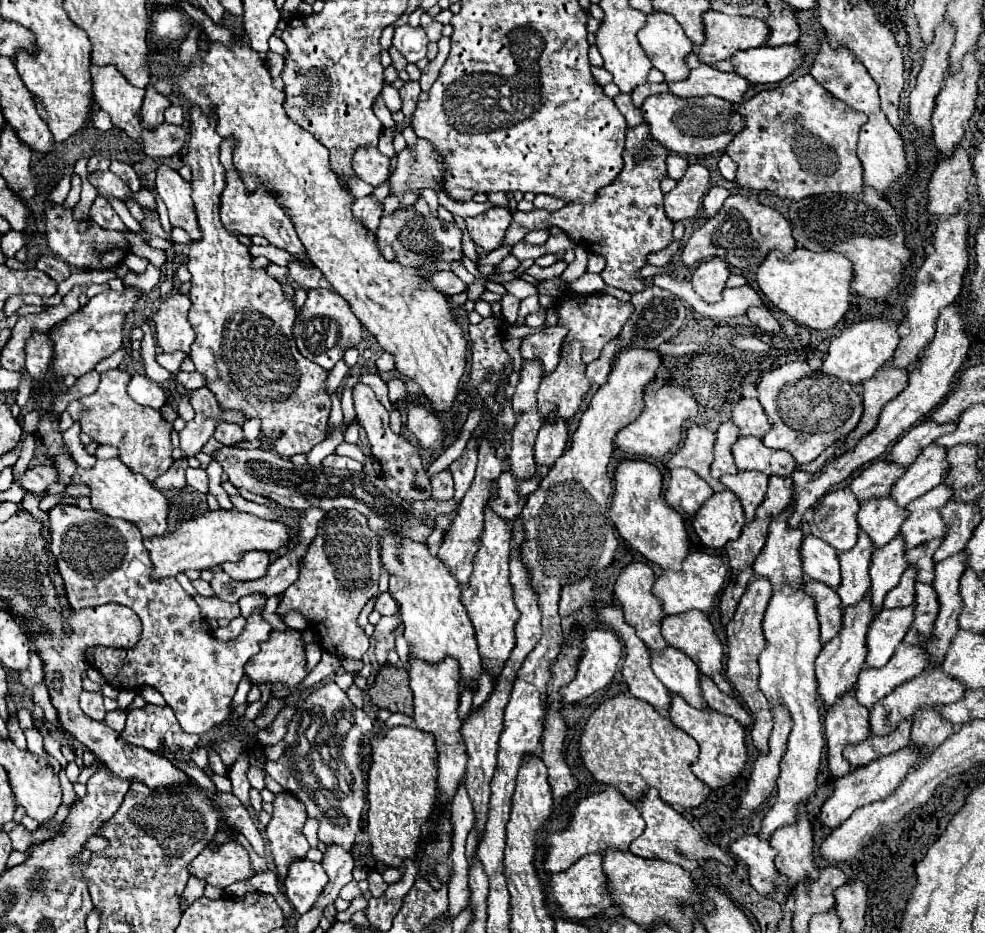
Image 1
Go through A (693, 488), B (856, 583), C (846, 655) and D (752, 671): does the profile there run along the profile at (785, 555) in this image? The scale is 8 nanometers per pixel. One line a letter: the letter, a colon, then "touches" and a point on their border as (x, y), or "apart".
A: apart
B: apart
C: apart
D: touches (768, 578)

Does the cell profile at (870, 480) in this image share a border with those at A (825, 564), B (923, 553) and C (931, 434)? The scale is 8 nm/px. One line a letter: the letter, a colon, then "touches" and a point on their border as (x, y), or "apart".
A: apart
B: apart
C: touches (895, 462)

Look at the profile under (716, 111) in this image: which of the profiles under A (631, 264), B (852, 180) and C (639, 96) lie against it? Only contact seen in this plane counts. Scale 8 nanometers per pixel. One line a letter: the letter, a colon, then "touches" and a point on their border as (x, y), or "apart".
A: touches (656, 139)
B: touches (742, 127)
C: touches (652, 95)

